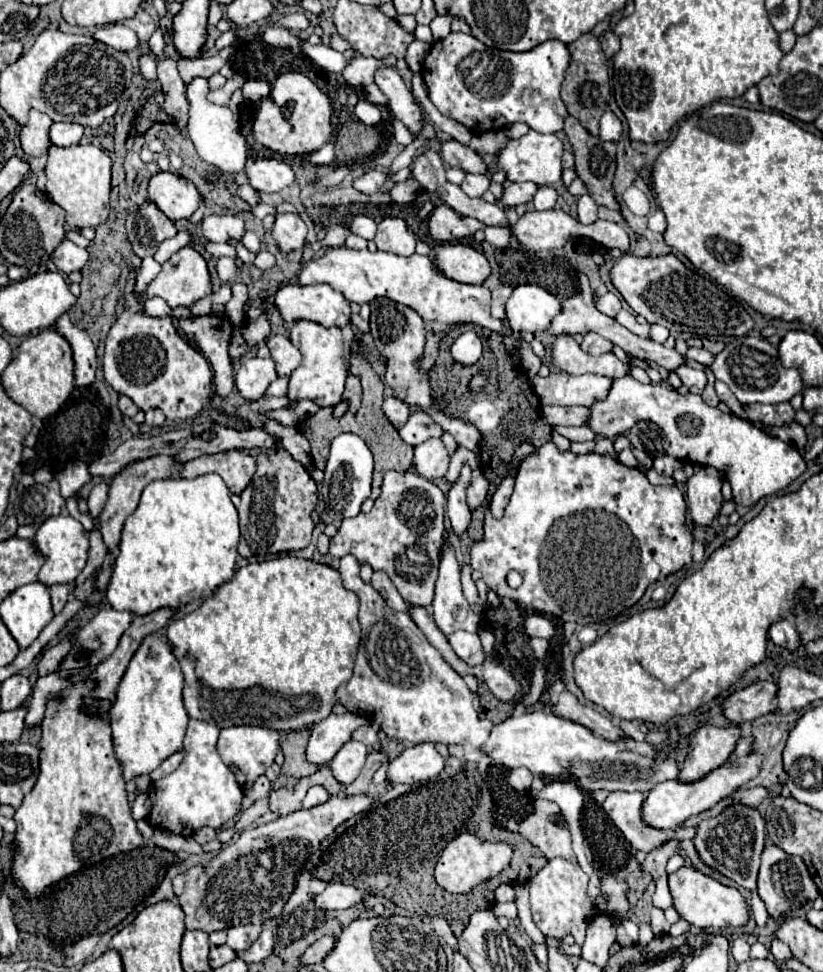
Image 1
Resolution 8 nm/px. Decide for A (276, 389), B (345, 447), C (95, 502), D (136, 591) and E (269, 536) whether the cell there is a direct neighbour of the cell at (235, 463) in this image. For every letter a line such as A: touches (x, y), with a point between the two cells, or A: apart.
A: apart
B: apart
C: apart
D: touches (210, 473)
E: touches (252, 476)

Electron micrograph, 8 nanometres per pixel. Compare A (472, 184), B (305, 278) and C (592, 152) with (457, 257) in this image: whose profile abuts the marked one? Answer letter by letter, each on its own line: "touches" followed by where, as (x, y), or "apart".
A: apart
B: touches (449, 277)
C: apart

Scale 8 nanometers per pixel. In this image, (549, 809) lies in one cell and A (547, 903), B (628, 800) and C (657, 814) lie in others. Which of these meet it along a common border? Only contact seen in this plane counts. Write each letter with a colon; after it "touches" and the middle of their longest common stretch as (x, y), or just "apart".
A: touches (563, 858)
B: apart
C: apart

